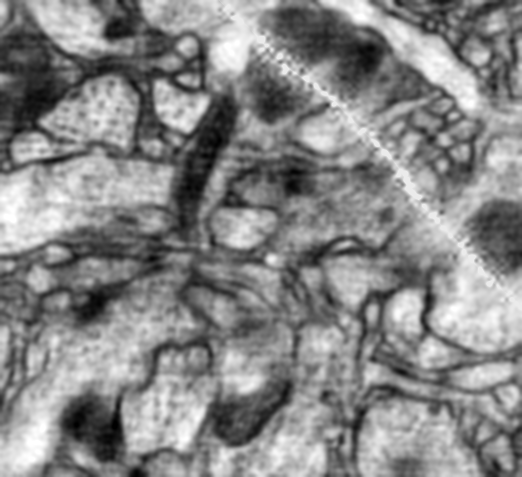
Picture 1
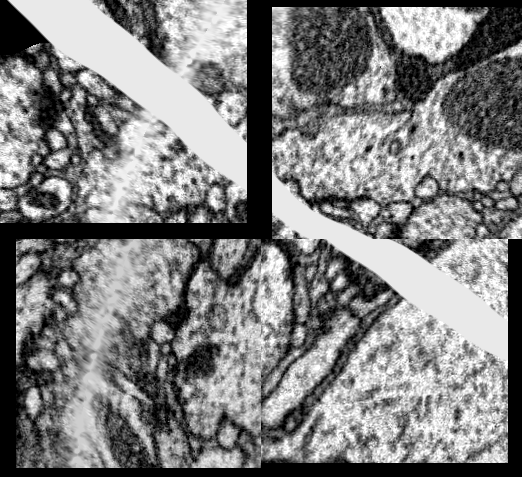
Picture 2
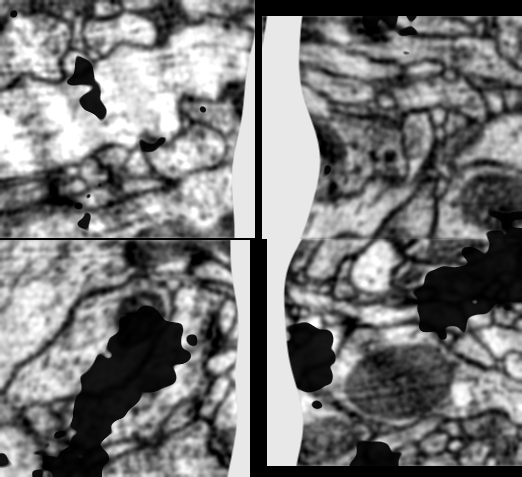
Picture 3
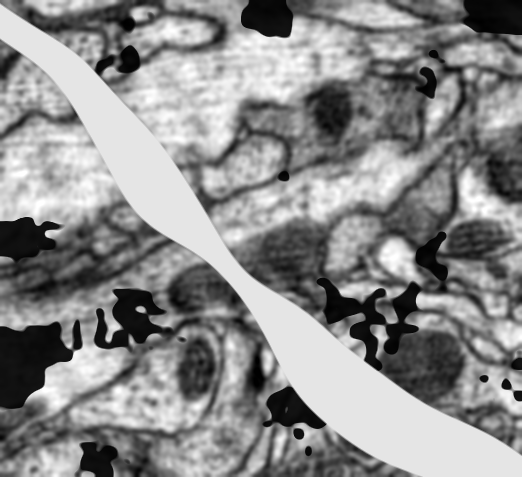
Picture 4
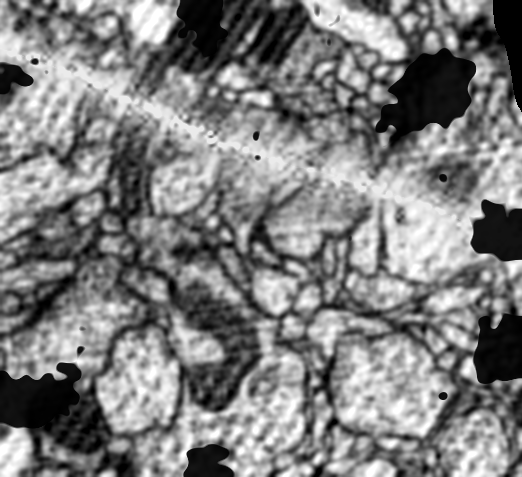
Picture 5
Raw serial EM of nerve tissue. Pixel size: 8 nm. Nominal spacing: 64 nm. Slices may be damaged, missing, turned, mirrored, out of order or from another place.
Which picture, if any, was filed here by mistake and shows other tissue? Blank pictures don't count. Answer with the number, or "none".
2

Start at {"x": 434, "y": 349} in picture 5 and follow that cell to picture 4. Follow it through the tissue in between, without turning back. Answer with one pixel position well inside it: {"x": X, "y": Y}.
{"x": 486, "y": 351}

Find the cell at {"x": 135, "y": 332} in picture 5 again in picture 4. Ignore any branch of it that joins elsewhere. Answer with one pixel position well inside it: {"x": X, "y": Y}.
{"x": 178, "y": 381}

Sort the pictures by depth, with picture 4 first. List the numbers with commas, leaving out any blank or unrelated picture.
4, 3, 1, 5

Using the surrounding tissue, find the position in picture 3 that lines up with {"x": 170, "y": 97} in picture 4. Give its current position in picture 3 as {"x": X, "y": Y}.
{"x": 125, "y": 90}

